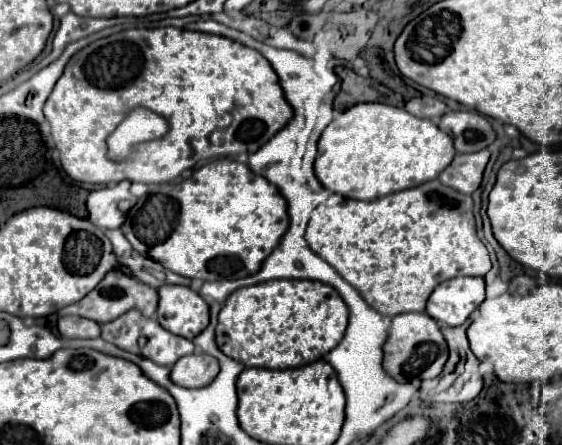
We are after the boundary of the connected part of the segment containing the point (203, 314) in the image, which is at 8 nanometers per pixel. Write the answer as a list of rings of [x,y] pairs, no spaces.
[[[162,285],[158,295],[160,303],[156,315],[164,329],[186,339],[194,339],[206,329],[210,319],[208,305],[196,291],[182,285]]]

